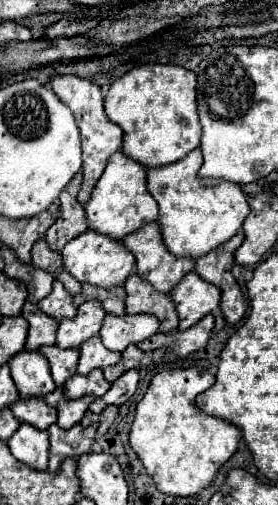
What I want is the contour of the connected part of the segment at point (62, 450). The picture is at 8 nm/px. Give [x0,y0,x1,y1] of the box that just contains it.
[49,424,95,474]

